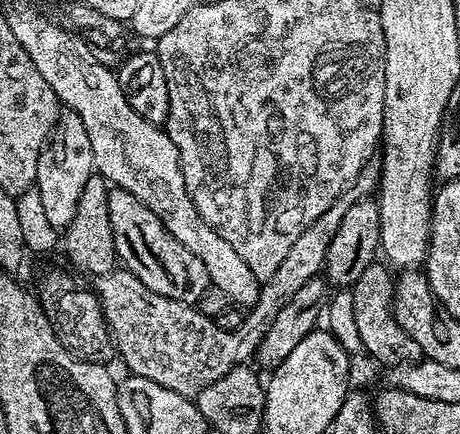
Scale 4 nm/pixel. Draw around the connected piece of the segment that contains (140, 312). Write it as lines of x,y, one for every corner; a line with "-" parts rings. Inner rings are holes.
376,161
369,162
357,179
337,197
335,204
331,204
331,208
327,208
315,224
303,228
295,244
291,244
283,264
279,264
272,278
261,286
257,305
246,313
249,315
234,330
209,326
210,315
201,313
196,305
151,292
151,288
147,288
147,284
140,282
129,270
114,268
111,273
100,275
96,279
95,293
101,300
116,353
129,369
126,371
130,375
138,374
147,380
155,380
155,384
163,384
163,388
171,388
171,392
195,396
207,388
207,384
215,384
215,380
227,376
231,368
246,365
256,355
257,346
275,316
279,316
281,309
293,299
299,288
303,288
303,284
307,284
307,280
318,277
324,271
327,248
347,208
370,197
378,189
380,181
380,165

